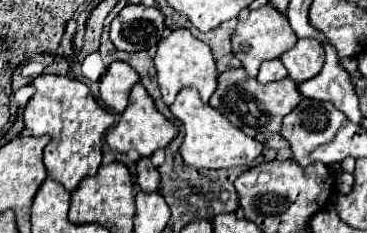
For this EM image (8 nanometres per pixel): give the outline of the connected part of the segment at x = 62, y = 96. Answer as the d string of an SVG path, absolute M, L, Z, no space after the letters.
M41 74L31 82L31 86L35 86L37 90L23 112L25 128L31 132L31 136L51 136L51 142L43 150L47 176L63 184L67 192L73 192L85 176L97 174L97 168L101 164L103 134L107 132L107 128L111 128L113 116L95 102L89 88L79 80L55 74Z

